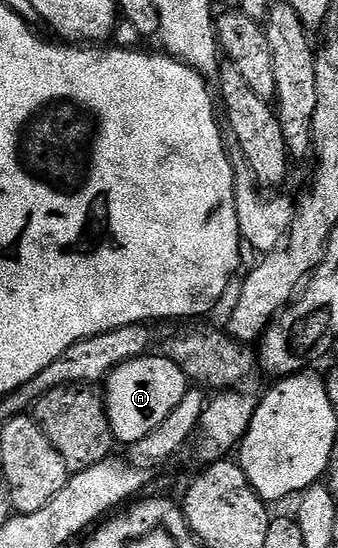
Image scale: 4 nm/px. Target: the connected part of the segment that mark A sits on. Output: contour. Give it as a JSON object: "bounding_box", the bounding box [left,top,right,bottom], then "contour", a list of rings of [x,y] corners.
{"bounding_box":[106,354,190,446],"contour":[[[149,354],[115,368],[107,378],[106,387],[108,421],[113,441],[117,445],[127,446],[138,442],[138,438],[146,438],[150,430],[158,430],[158,426],[166,422],[170,410],[174,410],[174,406],[178,406],[178,402],[182,402],[190,390],[190,381],[163,354]]]}

